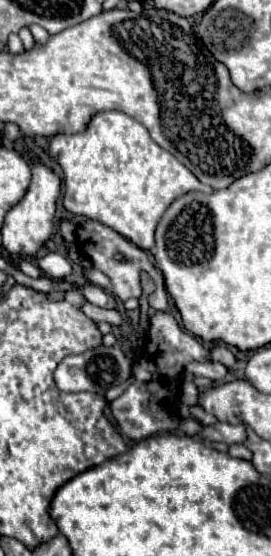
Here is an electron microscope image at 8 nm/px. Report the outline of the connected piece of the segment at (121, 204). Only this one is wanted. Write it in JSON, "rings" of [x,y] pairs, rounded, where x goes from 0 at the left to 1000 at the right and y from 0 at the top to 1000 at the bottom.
{"rings":[[[362,201],[332,212],[310,237],[199,245],[185,255],[185,277],[214,288],[236,313],[236,374],[266,385],[317,388],[406,406],[435,421],[487,432],[524,450],[568,442],[568,414],[605,385],[605,378],[672,349],[701,342],[738,342],[775,349],[782,338],[745,331],[672,291],[657,291],[627,273],[590,266],[546,241],[546,234],[458,201]]]}

